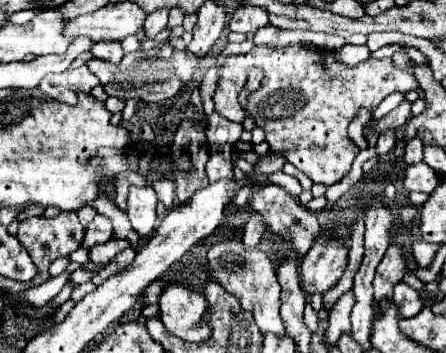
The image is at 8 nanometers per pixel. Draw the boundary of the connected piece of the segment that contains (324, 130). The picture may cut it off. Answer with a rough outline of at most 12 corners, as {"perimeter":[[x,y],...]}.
{"perimeter":[[262,49],[256,125],[272,151],[332,185],[360,109],[418,87],[370,57]]}

